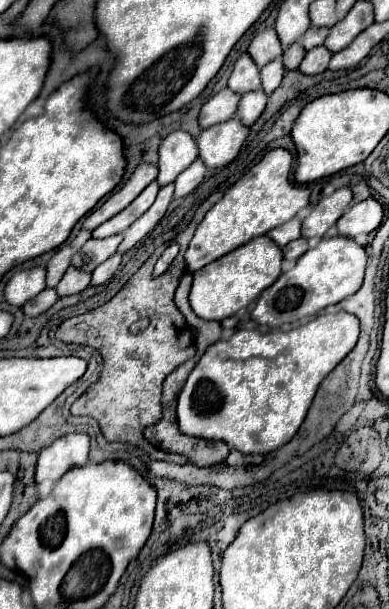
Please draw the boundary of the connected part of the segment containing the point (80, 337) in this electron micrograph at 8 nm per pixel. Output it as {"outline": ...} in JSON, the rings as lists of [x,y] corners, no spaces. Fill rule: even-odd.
{"outline":[[[179,251],[173,265],[169,265],[169,269],[159,277],[153,277],[153,265],[155,263],[149,263],[147,259],[143,267],[125,283],[125,287],[109,303],[63,321],[57,329],[57,339],[63,343],[91,345],[105,359],[105,367],[101,371],[99,381],[91,385],[87,393],[83,393],[73,403],[73,415],[89,415],[97,419],[107,441],[127,441],[145,449],[153,459],[187,463],[187,455],[173,455],[161,451],[147,443],[143,437],[143,429],[161,419],[161,391],[165,377],[183,361],[191,359],[197,351],[193,337],[189,337],[187,347],[179,345],[181,335],[187,333],[189,327],[181,311],[177,309],[175,313],[173,303],[173,293],[179,285],[179,273],[185,273],[183,251]],[[143,319],[145,327],[139,333],[133,333],[131,327]]]}

